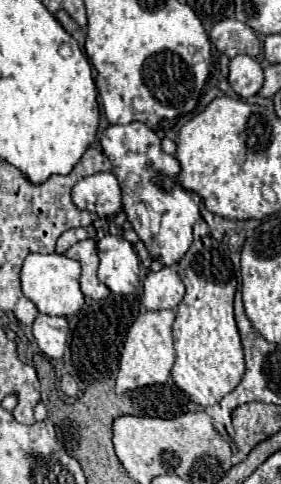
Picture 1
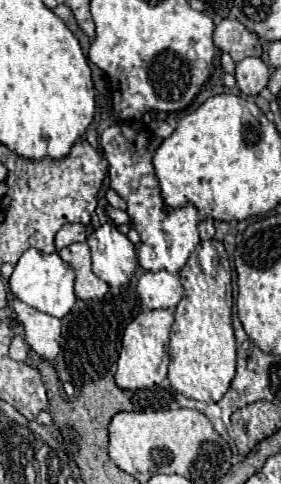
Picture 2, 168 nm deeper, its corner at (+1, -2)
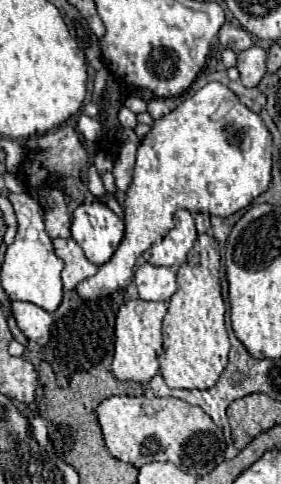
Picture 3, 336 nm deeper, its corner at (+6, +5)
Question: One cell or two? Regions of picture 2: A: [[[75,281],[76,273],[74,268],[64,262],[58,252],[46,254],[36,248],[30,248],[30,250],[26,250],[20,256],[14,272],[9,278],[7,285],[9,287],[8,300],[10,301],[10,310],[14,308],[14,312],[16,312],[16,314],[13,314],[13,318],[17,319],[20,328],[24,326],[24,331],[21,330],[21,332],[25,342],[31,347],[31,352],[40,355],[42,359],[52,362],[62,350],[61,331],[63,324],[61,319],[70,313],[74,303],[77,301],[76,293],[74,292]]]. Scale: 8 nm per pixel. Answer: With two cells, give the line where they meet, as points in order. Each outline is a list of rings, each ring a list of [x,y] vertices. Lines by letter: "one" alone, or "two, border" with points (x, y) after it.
A: two, border (9, 293), (15, 294), (31, 307), (35, 307), (44, 313), (60, 319)

